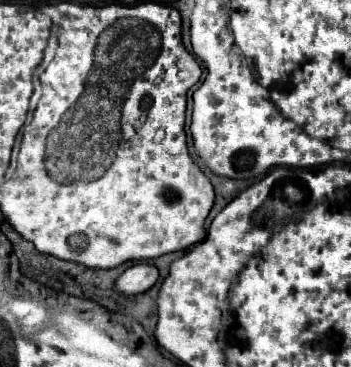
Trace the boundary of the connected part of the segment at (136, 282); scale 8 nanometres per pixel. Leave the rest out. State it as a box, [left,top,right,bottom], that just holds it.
[116,264,158,294]

